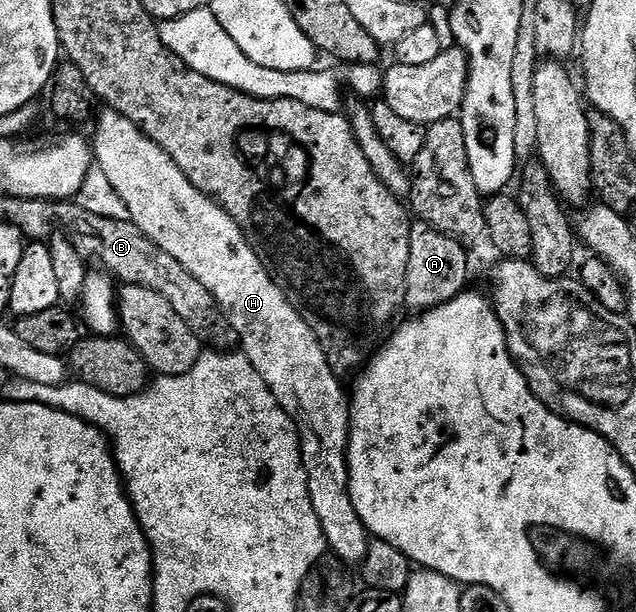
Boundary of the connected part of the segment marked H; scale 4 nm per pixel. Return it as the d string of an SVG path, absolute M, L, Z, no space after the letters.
M108 107L102 108L102 113L96 114L97 126L91 136L91 148L95 158L95 165L100 168L111 187L118 192L119 198L127 205L130 220L136 224L143 234L147 235L154 244L177 259L211 291L217 301L217 306L225 315L230 330L241 340L240 352L255 367L255 371L267 383L271 395L283 407L285 414L297 424L297 432L301 439L301 458L303 467L307 471L307 491L311 495L311 507L315 507L315 515L319 515L319 527L323 527L326 546L331 550L332 556L345 562L346 566L360 566L362 559L367 555L367 547L371 534L365 524L359 519L355 511L355 503L351 503L349 490L349 406L350 398L347 389L341 386L342 378L327 363L327 355L315 335L311 331L309 322L289 302L283 290L271 279L271 275L263 267L259 255L250 247L249 240L243 231L227 215L222 205L217 204L212 197L199 191L179 171L179 167L141 130L131 119L119 115L119 111Z

